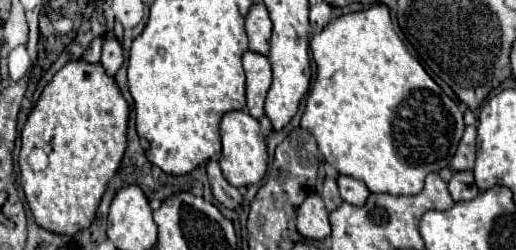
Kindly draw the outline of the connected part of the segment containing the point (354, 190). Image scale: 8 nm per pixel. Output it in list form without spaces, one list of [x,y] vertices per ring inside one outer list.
[[[337,176],[337,186],[341,192],[341,198],[349,204],[363,204],[369,196],[367,186],[361,180],[355,180],[351,176]]]

